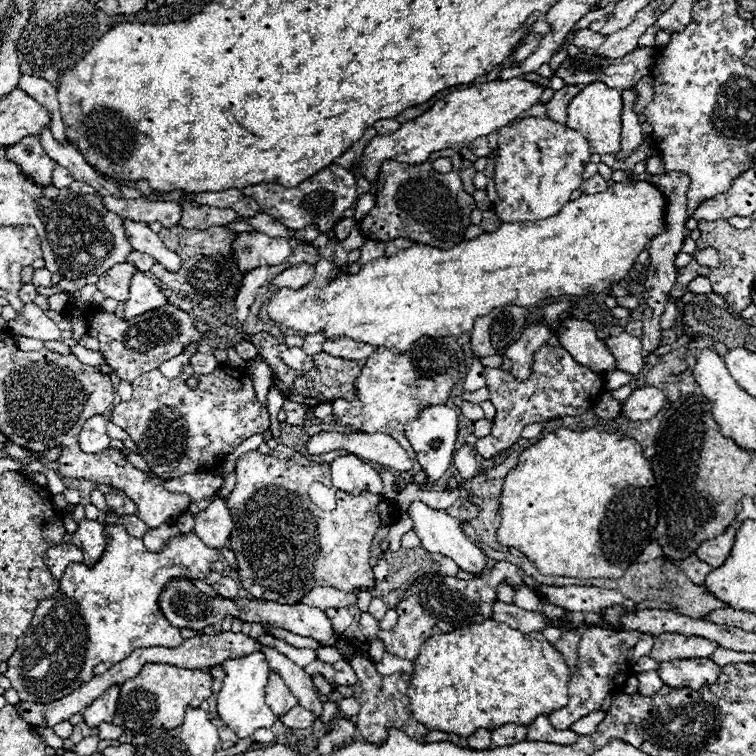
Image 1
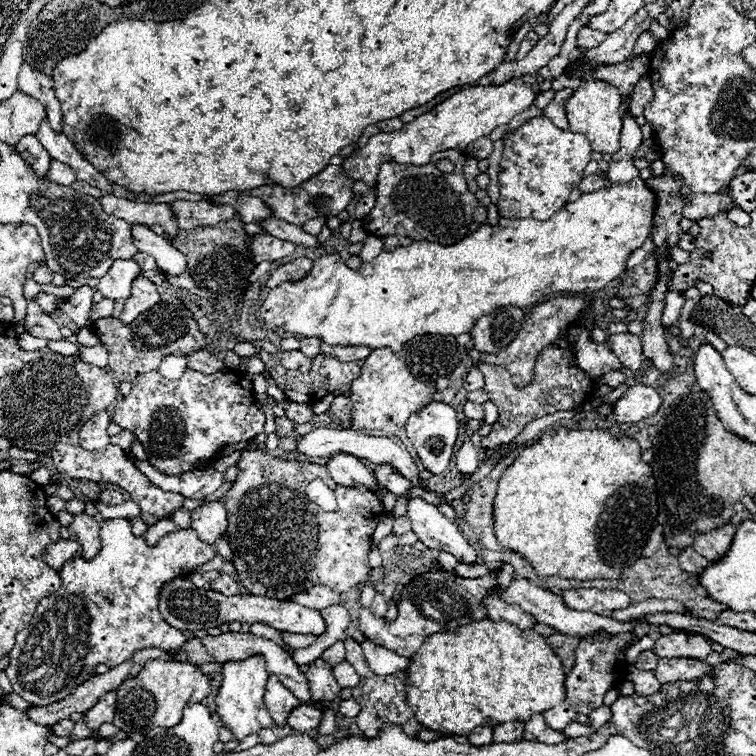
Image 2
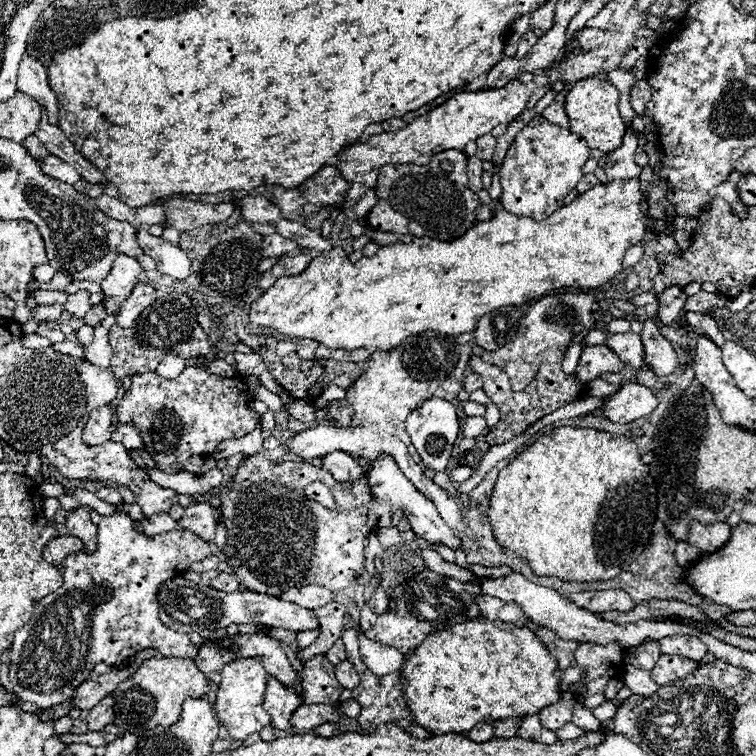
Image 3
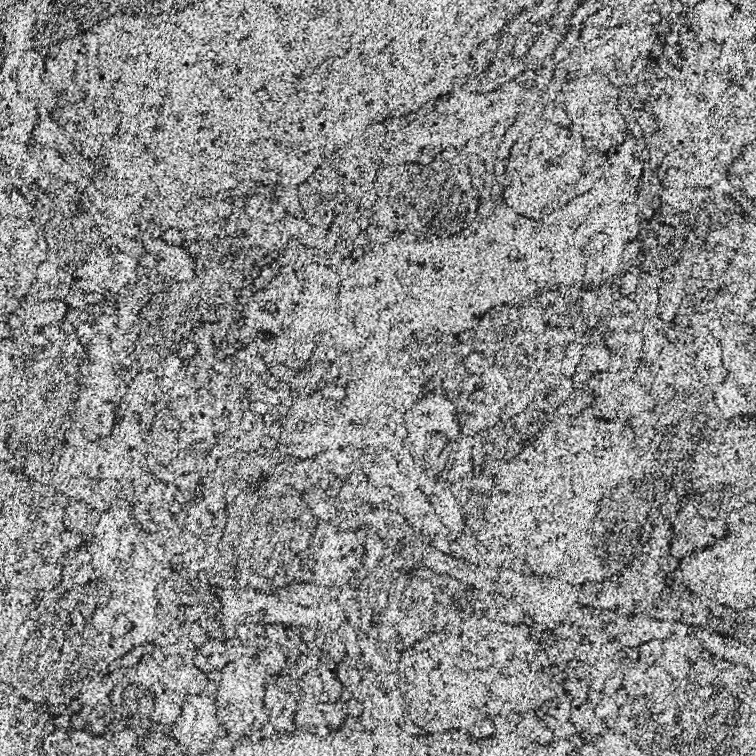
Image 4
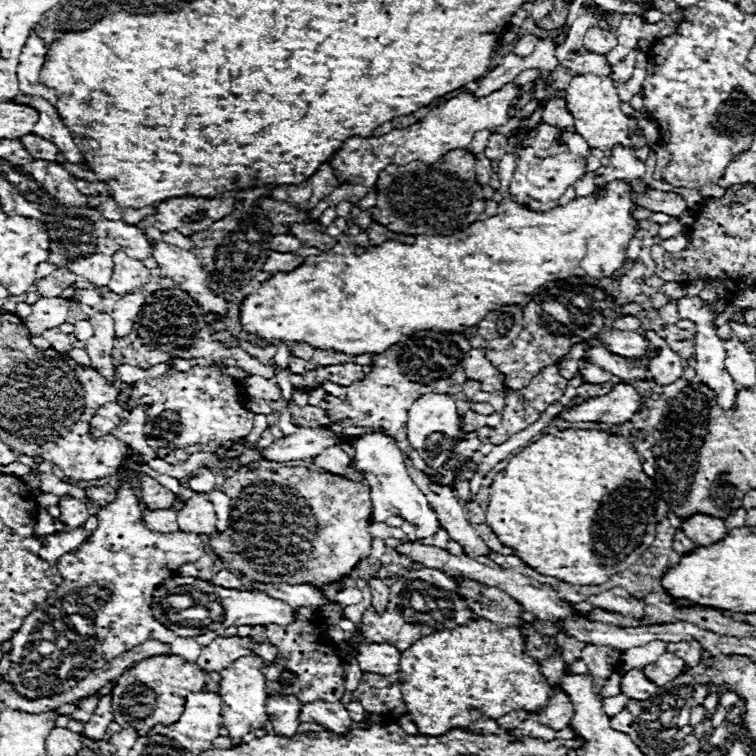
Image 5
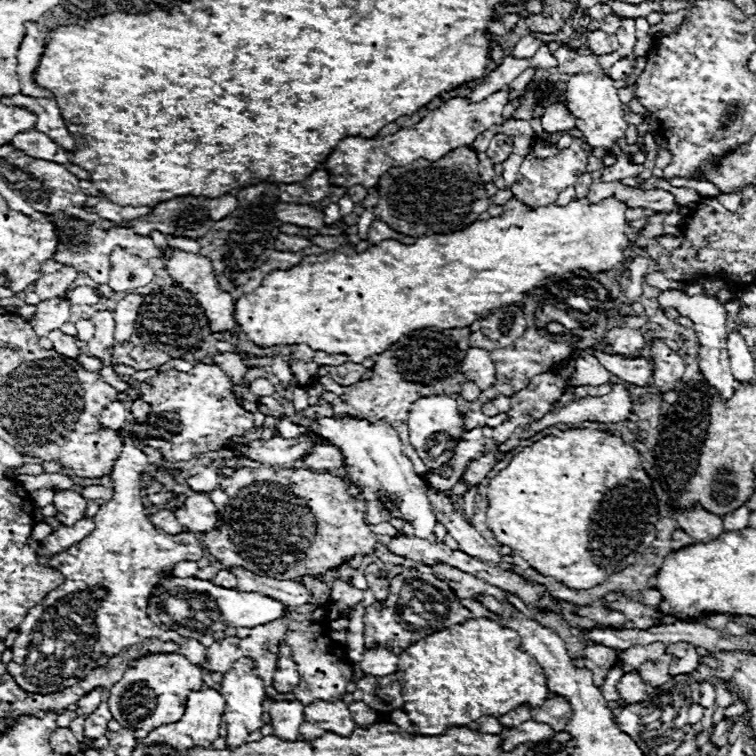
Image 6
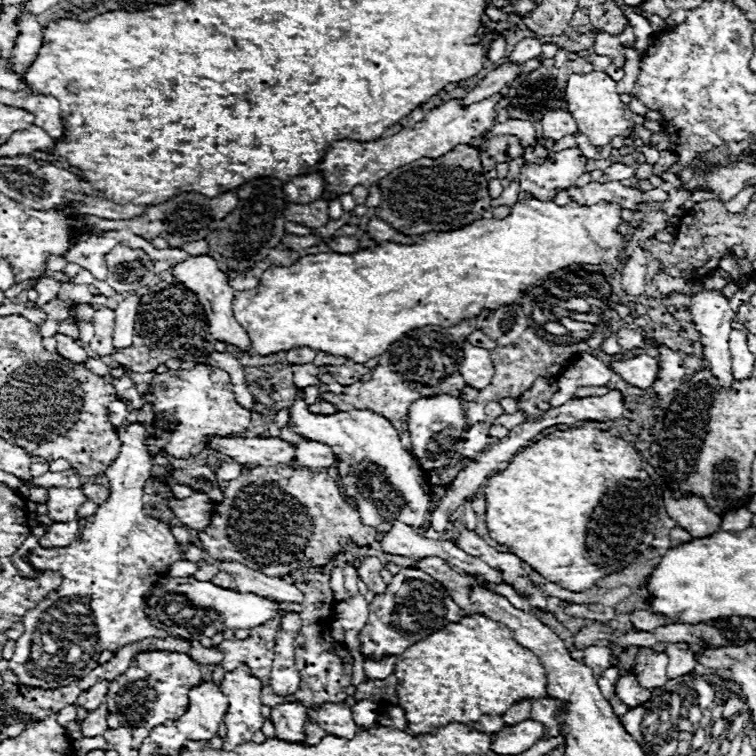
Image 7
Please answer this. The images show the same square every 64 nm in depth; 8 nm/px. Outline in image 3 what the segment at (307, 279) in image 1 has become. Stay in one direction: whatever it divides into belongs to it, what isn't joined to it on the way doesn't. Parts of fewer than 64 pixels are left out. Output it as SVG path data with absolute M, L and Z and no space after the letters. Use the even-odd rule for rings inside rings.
M300 254L300 256L292 256L292 258L282 258L280 266L284 266L284 276L292 278L300 272L304 272L304 268L310 264L310 256Z

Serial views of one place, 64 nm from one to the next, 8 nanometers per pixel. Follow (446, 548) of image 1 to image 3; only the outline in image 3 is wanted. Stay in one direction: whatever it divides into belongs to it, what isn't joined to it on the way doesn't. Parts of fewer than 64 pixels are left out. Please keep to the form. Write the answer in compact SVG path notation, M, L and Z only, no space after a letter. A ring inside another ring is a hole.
M380 458L372 464L372 470L368 470L368 484L370 484L370 490L372 490L372 496L374 500L382 502L382 500L390 500L396 508L402 508L404 510L404 516L408 518L410 526L412 526L412 532L418 536L418 538L424 538L428 544L436 546L436 544L444 544L452 550L460 550L462 544L460 540L456 538L454 530L442 520L442 516L438 514L434 502L430 502L428 498L424 498L406 478L404 474L398 470L398 466L390 460L390 458Z

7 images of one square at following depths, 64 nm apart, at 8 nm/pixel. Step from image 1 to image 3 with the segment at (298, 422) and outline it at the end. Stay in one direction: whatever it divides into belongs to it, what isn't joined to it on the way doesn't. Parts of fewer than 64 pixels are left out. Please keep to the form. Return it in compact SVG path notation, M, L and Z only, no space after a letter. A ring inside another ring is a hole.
M292 400L290 404L286 404L286 412L288 412L294 420L298 420L298 422L310 424L310 422L316 420L316 418L314 418L314 408L312 408L310 404L306 404L304 400Z

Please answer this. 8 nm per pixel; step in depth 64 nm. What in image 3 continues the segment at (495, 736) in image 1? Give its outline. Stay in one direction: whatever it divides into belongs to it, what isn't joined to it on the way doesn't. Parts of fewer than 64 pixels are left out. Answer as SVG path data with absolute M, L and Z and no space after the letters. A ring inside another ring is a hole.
M512 718L512 720L498 720L492 724L494 732L496 732L496 738L504 738L504 740L510 740L510 738L516 738L518 736L518 730L520 730L520 718Z

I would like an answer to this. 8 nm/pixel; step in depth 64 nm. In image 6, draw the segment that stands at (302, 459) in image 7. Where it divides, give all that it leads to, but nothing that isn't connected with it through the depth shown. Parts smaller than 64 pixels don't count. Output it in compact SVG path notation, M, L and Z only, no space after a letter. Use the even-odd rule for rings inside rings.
M282 416L280 424L278 424L278 434L284 436L284 438L292 438L292 436L298 436L298 426L290 422L288 416ZM322 444L322 446L316 446L314 452L304 456L304 462L312 470L334 470L344 466L344 456L336 446Z

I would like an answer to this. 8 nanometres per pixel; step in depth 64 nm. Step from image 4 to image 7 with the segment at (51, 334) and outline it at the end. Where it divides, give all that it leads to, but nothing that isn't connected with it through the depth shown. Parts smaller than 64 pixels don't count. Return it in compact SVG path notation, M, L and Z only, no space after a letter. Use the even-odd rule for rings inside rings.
M60 332L54 334L54 340L56 340L56 350L58 350L58 354L64 356L66 360L76 362L76 364L82 364L82 362L88 358L88 356L86 356L86 350L80 348L76 340L72 340L72 338L68 338L68 336L60 334Z

